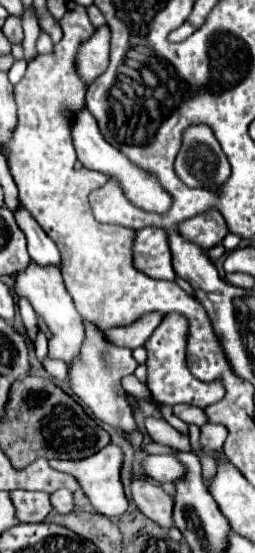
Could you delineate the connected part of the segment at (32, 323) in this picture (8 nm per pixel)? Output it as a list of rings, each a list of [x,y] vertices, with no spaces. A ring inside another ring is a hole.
[[[20,298],[20,300],[18,300],[18,306],[20,306],[22,322],[24,322],[24,328],[26,328],[26,336],[28,336],[30,342],[34,342],[34,340],[36,340],[36,334],[38,334],[38,330],[40,330],[40,326],[38,326],[38,316],[36,316],[36,312],[32,310],[32,306],[30,306],[28,300]]]

